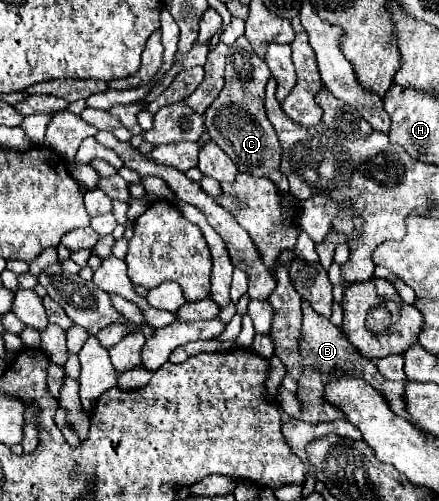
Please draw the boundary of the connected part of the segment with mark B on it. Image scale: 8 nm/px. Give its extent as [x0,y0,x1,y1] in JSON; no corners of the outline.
[297,301,409,423]

